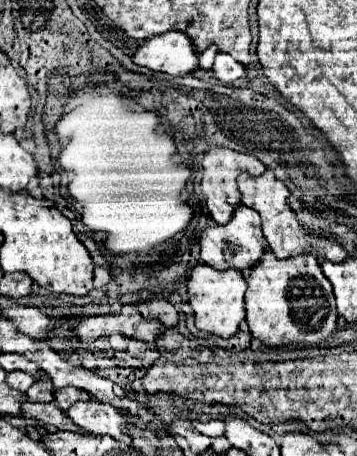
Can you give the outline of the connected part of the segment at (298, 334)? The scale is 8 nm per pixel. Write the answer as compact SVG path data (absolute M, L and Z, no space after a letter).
M265 249L259 265L249 269L247 285L245 309L249 331L263 345L327 347L327 339L337 329L337 307L331 283L323 275L315 255L301 253L277 259L269 249Z

